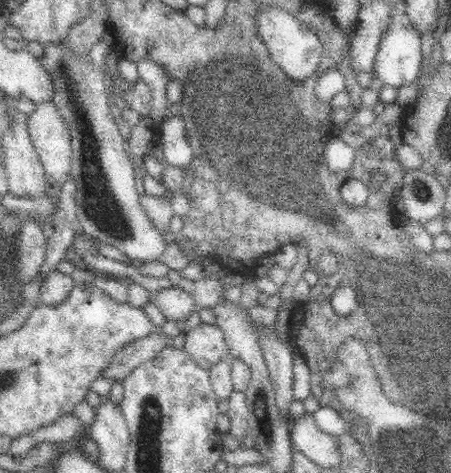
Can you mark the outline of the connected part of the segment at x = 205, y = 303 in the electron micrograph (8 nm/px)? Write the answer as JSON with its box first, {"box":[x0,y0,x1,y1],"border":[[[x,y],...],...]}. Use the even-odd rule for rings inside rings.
{"box":[167,268,227,309],"border":[[[220,268],[214,276],[203,278],[197,281],[186,279],[180,275],[179,271],[169,270],[167,276],[171,280],[172,286],[180,287],[194,297],[196,306],[200,309],[210,309],[218,306],[224,296],[224,278],[227,272]]]}

